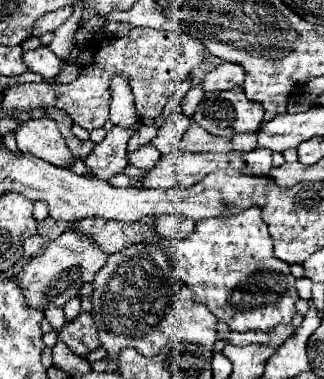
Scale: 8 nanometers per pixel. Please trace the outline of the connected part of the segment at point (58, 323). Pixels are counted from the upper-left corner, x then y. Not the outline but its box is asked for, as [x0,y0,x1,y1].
[44,307,66,333]

